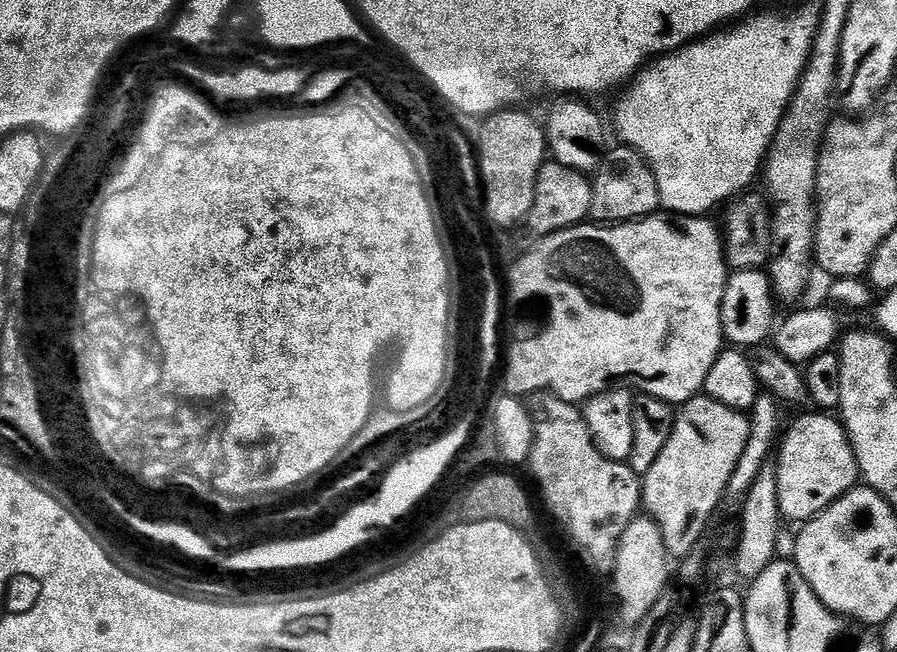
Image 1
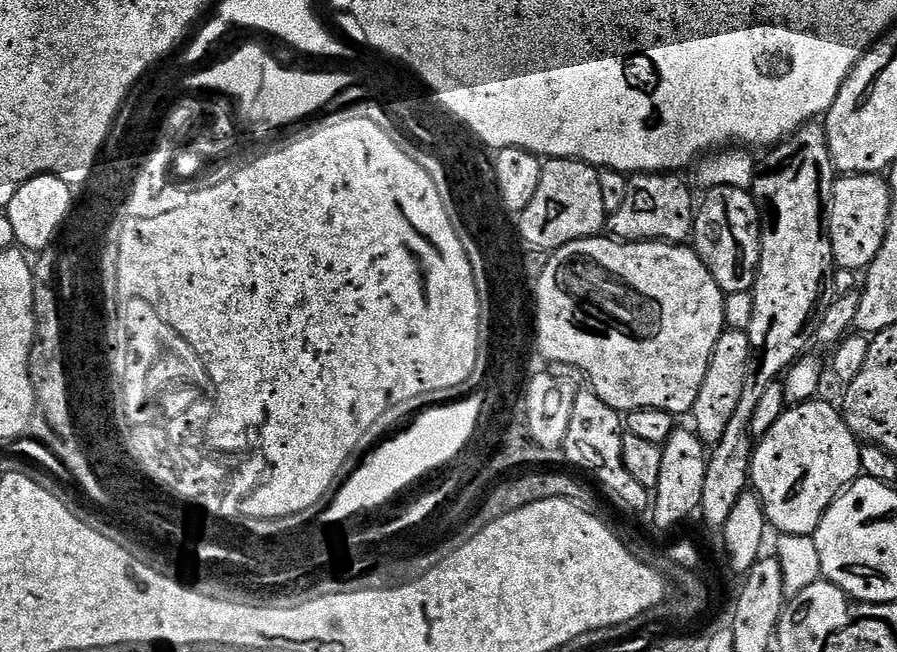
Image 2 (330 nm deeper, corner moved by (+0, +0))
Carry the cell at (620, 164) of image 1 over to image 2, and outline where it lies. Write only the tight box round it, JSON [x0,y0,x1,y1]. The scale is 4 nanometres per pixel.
[607,174,694,242]

